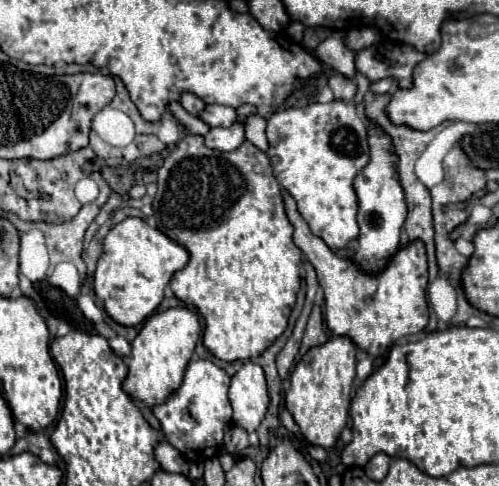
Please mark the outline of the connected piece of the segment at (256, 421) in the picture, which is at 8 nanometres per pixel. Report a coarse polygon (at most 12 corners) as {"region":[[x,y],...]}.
{"region":[[259,364],[231,378],[233,422],[255,434],[269,404]]}

